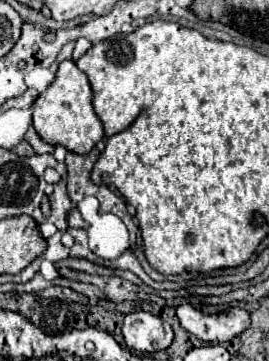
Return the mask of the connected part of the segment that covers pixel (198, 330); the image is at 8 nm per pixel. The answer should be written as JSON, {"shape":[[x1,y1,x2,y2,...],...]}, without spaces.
{"shape":[[186,303,176,309,176,317,188,333,192,333,200,341,208,341,208,343,230,341,236,335,240,335,242,331,246,331,250,325,248,311,244,311,240,307,230,307,222,313,206,315]]}

